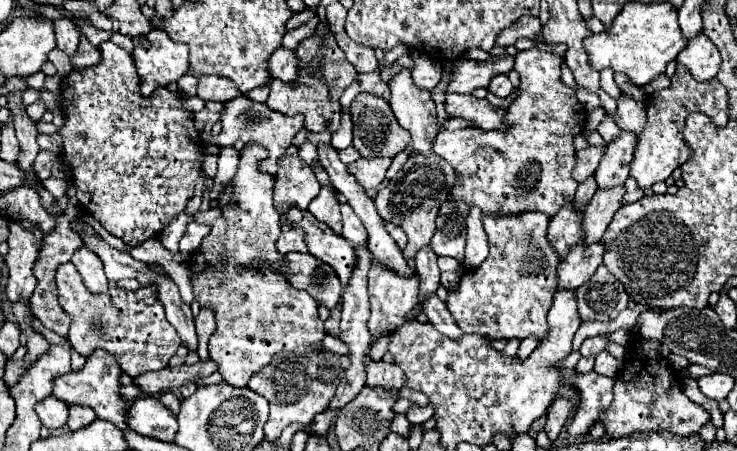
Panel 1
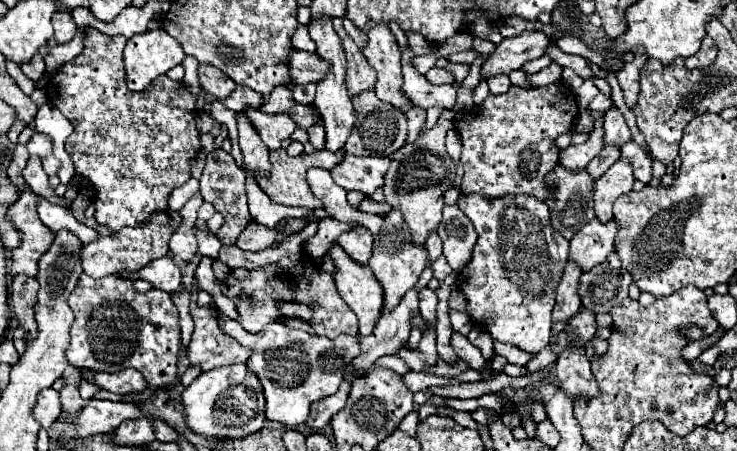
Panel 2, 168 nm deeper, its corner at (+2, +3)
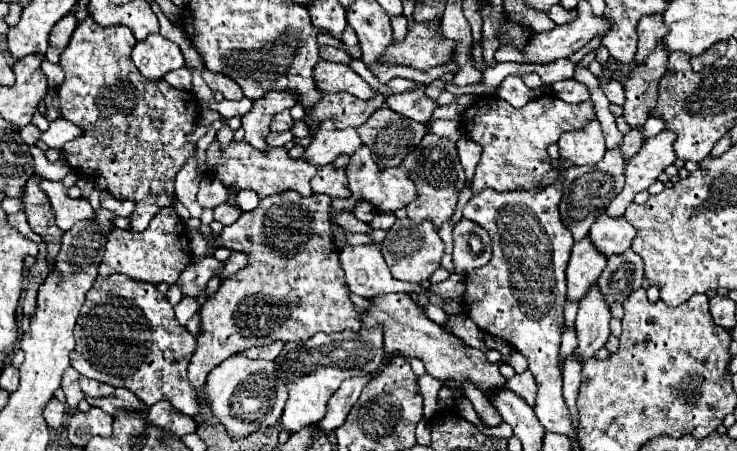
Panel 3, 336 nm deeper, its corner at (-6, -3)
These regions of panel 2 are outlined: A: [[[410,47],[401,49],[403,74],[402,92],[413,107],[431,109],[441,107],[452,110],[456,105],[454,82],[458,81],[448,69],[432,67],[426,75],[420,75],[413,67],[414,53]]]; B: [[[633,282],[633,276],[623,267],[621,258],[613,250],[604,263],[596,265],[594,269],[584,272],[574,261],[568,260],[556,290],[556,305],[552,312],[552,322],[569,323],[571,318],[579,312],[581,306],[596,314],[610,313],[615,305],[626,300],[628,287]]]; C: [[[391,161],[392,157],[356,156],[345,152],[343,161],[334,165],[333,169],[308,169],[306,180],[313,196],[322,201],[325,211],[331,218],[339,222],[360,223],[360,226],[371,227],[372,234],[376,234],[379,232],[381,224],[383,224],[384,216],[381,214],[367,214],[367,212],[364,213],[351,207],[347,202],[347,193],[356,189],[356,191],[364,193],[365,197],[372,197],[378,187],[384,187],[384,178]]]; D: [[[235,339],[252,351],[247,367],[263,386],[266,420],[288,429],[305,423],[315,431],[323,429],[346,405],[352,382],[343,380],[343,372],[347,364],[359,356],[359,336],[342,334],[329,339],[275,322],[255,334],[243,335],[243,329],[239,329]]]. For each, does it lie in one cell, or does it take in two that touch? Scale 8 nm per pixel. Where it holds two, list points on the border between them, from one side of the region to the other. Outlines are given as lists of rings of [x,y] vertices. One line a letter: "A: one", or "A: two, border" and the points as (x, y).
A: two, border (424, 75), (435, 84), (453, 84)
B: two, border (584, 272), (579, 277), (577, 288), (582, 305)
C: two, border (330, 170), (331, 177), (347, 191)
D: two, border (342, 379), (340, 385), (333, 393), (320, 400), (316, 400), (310, 406), (305, 422)

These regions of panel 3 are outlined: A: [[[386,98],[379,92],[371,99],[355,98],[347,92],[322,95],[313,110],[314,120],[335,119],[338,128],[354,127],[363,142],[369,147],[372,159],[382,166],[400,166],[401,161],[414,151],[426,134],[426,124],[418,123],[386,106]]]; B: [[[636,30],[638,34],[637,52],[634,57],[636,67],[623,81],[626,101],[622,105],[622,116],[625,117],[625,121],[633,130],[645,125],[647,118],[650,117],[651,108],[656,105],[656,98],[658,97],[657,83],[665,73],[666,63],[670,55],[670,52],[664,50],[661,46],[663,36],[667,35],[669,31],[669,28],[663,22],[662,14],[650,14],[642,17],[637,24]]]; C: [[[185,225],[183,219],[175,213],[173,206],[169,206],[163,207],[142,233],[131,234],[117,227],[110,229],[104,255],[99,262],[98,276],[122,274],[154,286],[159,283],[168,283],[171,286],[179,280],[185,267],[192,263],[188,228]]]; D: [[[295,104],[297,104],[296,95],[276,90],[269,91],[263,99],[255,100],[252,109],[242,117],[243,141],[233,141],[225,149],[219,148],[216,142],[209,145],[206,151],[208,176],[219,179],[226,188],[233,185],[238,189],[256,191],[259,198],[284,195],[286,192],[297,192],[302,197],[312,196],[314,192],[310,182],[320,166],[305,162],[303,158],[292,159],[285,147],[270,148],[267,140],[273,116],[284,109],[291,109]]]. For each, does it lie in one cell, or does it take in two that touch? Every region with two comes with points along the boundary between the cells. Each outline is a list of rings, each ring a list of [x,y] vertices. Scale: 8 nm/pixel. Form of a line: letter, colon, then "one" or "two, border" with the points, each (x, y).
A: two, border (384, 106), (377, 108), (361, 124), (355, 127)
B: two, border (660, 42), (655, 45), (645, 61), (641, 65), (636, 66)
C: one
D: two, border (244, 140), (262, 151), (267, 150), (269, 147)

